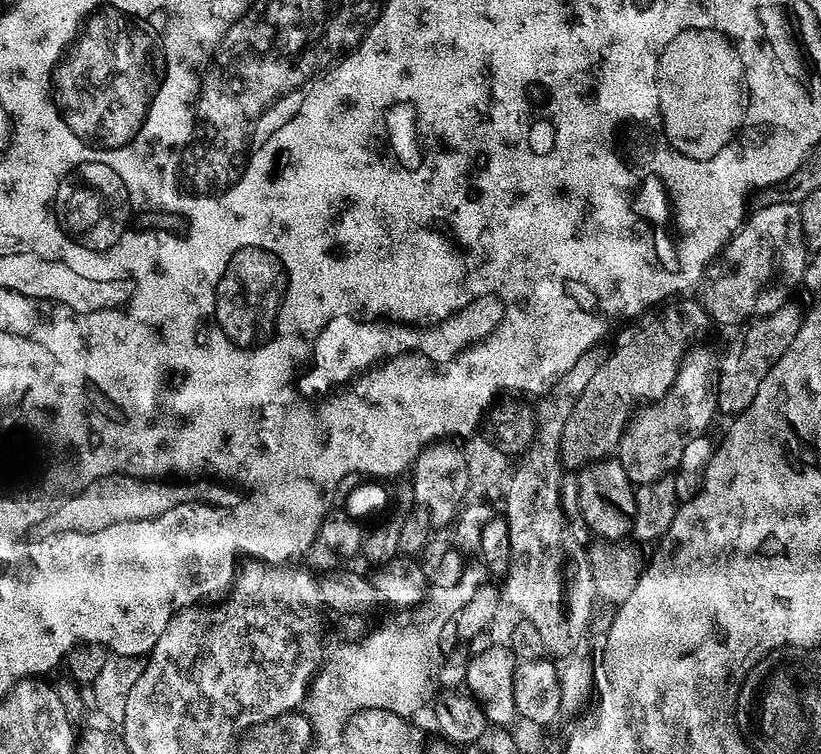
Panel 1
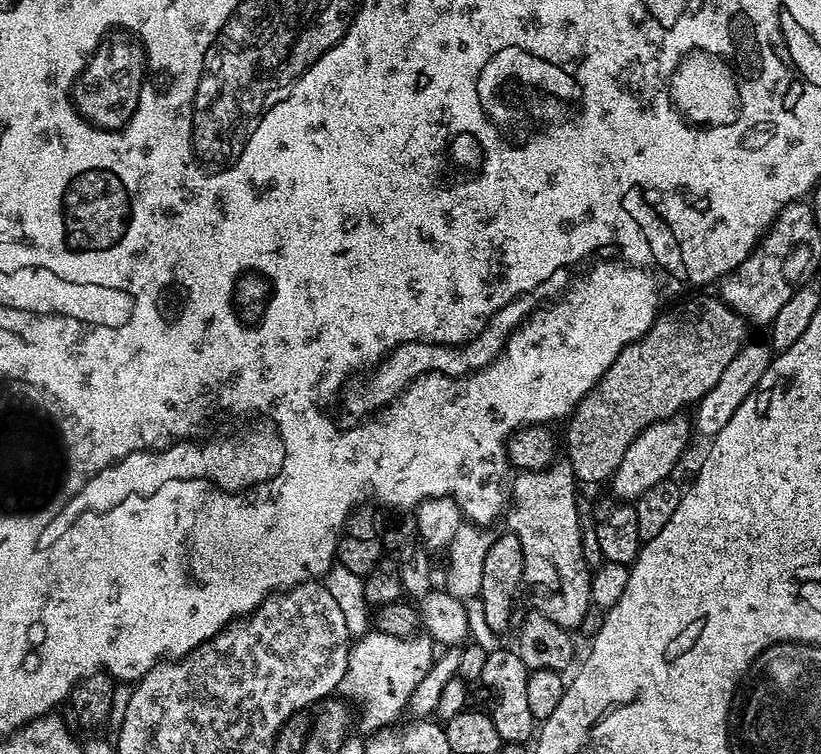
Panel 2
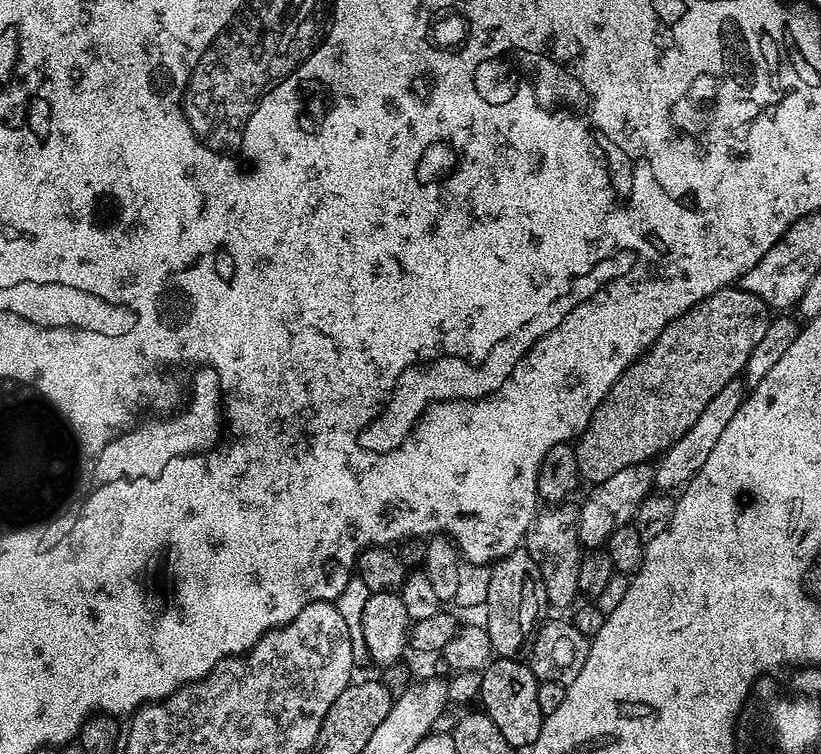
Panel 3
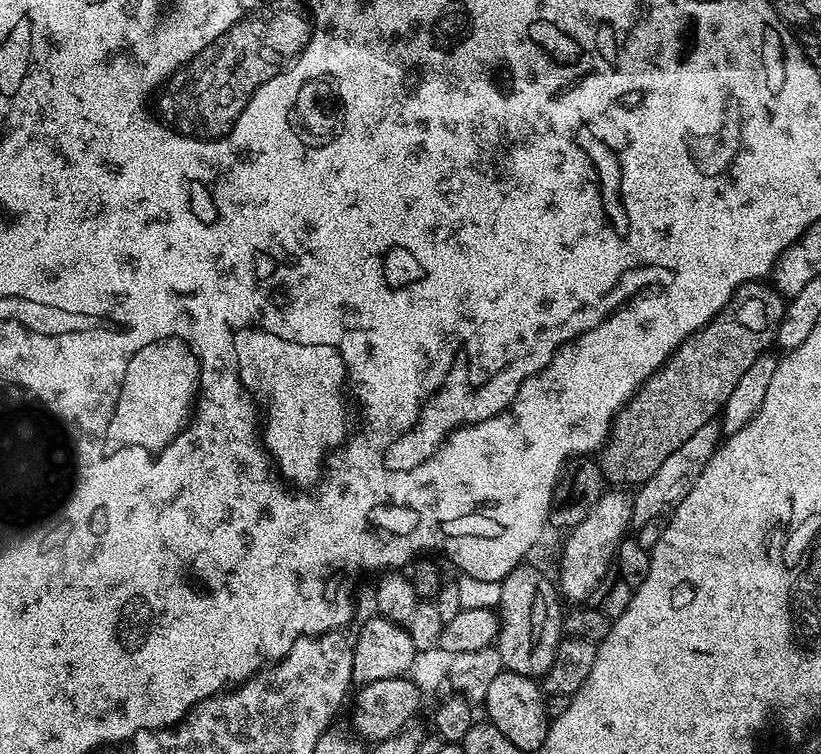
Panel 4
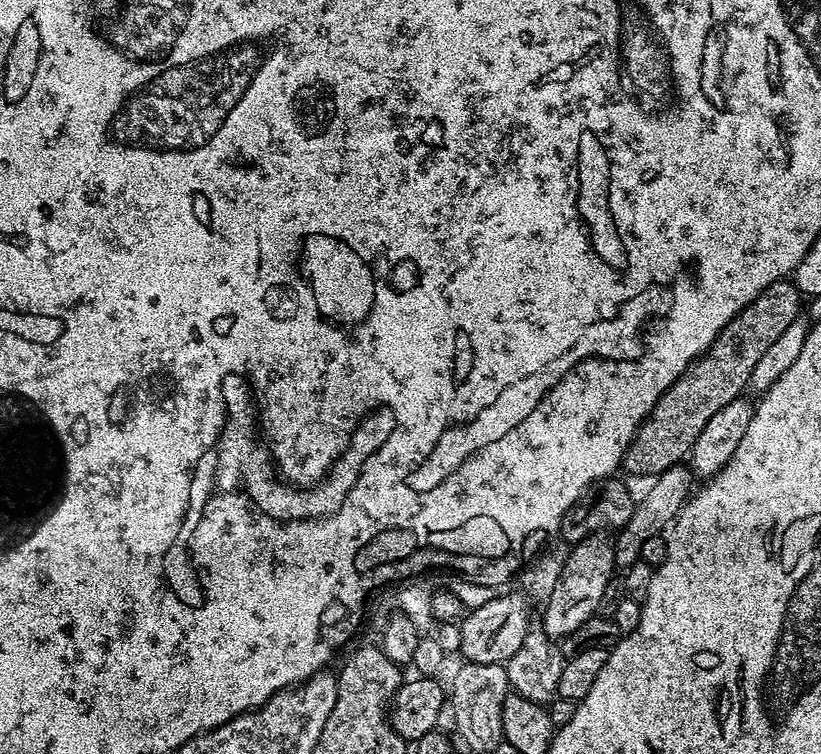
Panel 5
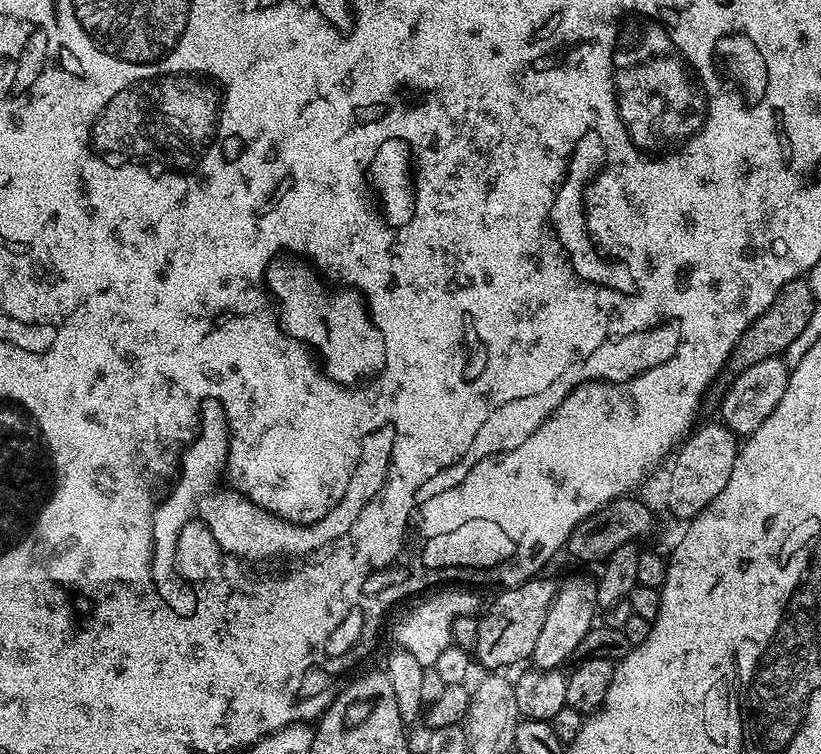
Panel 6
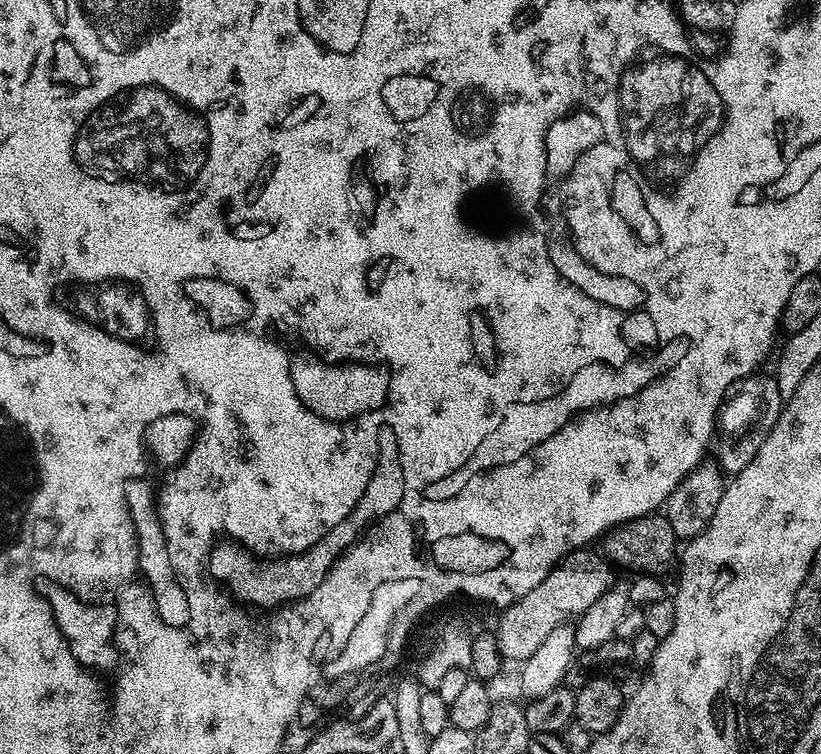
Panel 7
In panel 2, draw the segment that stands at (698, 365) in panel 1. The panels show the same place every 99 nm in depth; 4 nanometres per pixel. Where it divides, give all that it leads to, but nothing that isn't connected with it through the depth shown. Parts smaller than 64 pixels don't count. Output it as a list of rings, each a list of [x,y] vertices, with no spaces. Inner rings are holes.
[[[687,415],[671,416],[669,420],[663,420],[657,424],[650,425],[634,442],[630,442],[630,450],[622,457],[622,462],[618,462],[618,470],[610,477],[612,492],[617,501],[634,502],[650,486],[658,486],[658,482],[669,479],[673,475],[676,463],[684,456],[684,451],[688,448],[688,428],[690,432],[690,420]]]

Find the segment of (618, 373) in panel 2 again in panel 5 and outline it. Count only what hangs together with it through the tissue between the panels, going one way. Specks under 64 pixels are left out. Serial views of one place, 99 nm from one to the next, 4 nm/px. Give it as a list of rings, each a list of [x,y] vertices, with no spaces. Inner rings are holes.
[[[791,279],[774,282],[750,306],[746,306],[714,338],[711,348],[688,365],[688,368],[658,398],[654,410],[642,421],[636,436],[630,442],[622,461],[623,471],[636,476],[655,478],[670,466],[681,463],[689,455],[698,434],[706,427],[706,422],[718,414],[724,406],[743,397],[748,388],[750,374],[762,359],[762,354],[770,350],[770,345],[782,338],[790,322],[801,319],[802,293]]]

